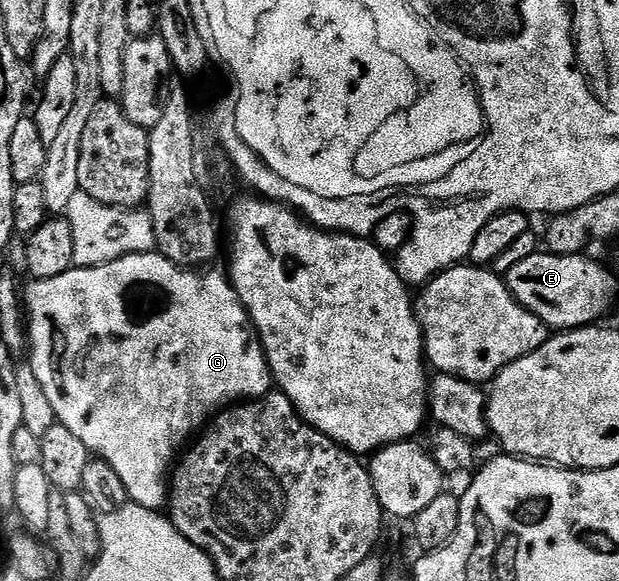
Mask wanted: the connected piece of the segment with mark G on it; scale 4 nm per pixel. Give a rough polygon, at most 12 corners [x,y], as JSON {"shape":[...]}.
{"shape":[[158,252],[25,290],[58,425],[141,508],[271,370],[230,277]]}

